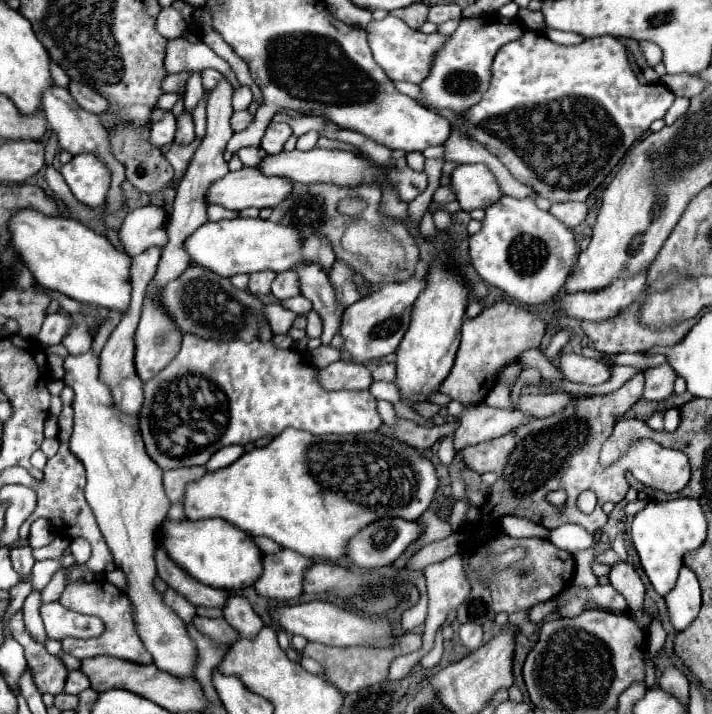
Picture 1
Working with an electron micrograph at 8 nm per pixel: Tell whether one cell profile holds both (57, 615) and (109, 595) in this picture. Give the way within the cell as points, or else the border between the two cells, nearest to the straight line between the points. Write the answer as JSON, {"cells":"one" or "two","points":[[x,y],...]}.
{"cells":"two","points":[[58,601],[63,606],[69,608],[69,610],[100,618],[104,626],[103,633],[100,636],[87,639],[66,637],[61,641]]}

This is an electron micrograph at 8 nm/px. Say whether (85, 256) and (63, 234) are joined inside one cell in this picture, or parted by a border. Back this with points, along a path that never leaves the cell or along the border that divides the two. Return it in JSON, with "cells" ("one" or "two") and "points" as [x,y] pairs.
{"cells":"one","points":[[73,243]]}

